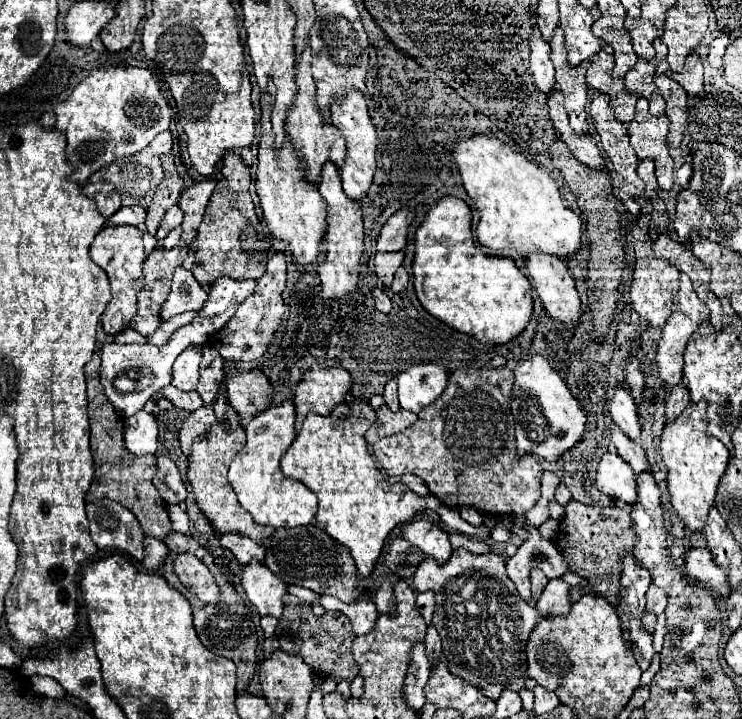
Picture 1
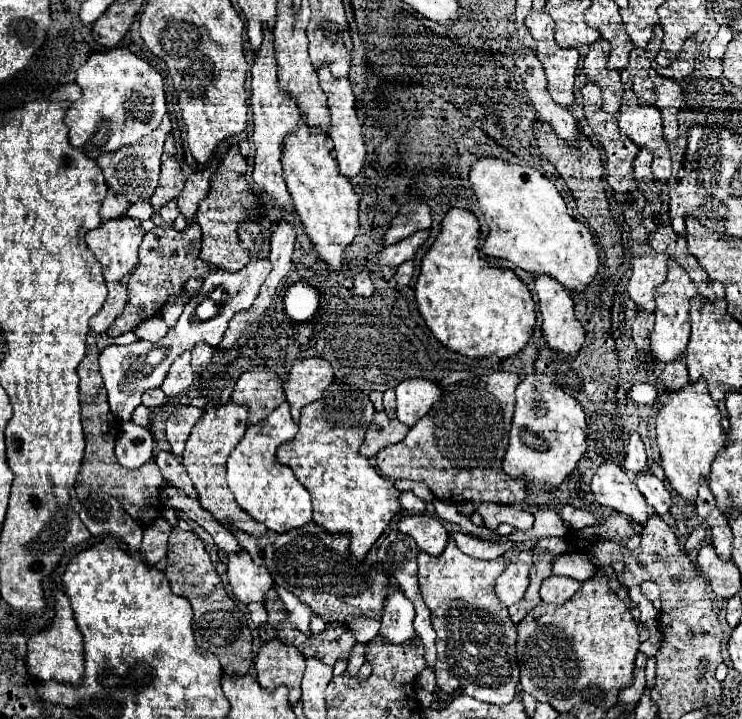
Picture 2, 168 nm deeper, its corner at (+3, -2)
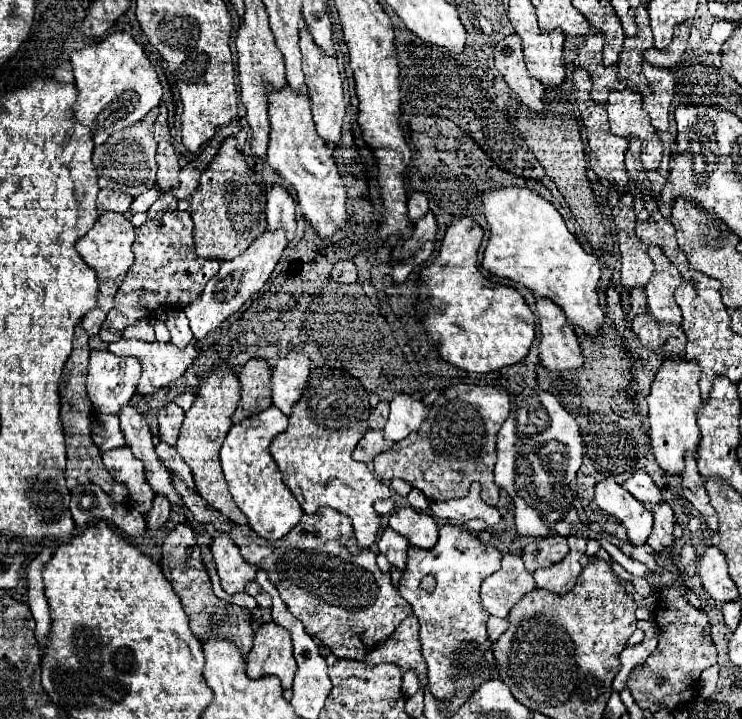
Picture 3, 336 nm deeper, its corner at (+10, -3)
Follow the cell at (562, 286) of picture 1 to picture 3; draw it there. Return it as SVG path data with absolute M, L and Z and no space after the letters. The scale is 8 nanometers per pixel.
M539 298L537 312L541 320L541 364L551 372L581 368L583 354L573 328L567 324L563 310L557 308L557 304L553 304L551 300Z

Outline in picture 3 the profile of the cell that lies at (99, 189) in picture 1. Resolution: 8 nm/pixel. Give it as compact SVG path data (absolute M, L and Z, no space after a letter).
M103 188L103 190L99 192L99 196L97 196L97 212L101 214L101 212L111 210L111 212L125 214L125 212L129 212L131 202L133 202L133 196L121 194L121 192L117 192L117 190L107 190L107 188Z

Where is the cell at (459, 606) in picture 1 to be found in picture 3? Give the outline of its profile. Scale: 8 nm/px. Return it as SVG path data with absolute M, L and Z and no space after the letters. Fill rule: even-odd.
M443 524L439 530L439 540L431 550L423 550L417 546L407 548L407 564L399 582L399 592L401 596L411 604L415 618L419 620L419 642L421 642L421 654L429 666L429 690L435 698L451 698L453 692L457 690L477 690L483 682L491 680L497 672L493 650L491 650L491 640L487 638L487 618L489 614L485 612L479 596L479 588L487 576L501 567L502 553L489 544L479 542L471 532L463 530L461 526L455 524ZM425 576L433 576L437 580L437 588L433 594L425 592L421 588L421 580Z

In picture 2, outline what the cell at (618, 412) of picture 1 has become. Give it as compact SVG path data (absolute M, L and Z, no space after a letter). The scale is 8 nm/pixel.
M638 431L630 433L628 451L626 451L626 459L624 459L624 469L630 475L636 475L636 473L648 469L648 465L646 465L646 453L644 453L644 443L642 443Z

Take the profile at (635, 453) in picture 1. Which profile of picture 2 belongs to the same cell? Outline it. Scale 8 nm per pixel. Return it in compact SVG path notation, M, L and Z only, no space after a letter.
M644 471L640 475L634 475L634 483L638 485L638 491L644 495L652 511L656 511L660 517L668 513L670 509L670 493L666 491L664 483L652 475L652 471Z

